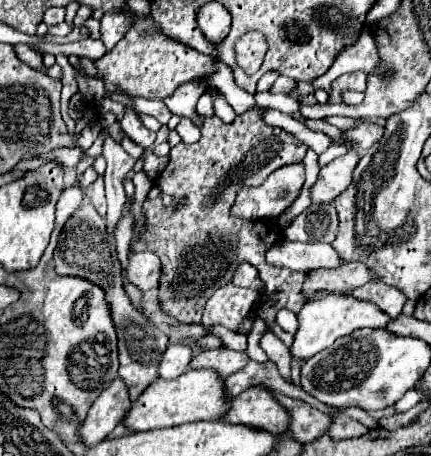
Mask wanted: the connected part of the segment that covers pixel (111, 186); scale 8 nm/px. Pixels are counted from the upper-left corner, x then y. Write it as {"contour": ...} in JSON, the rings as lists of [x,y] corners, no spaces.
{"contour":[[[104,136],[104,146],[102,146],[102,154],[106,158],[106,200],[108,200],[108,212],[106,212],[106,230],[110,236],[114,236],[116,224],[122,218],[124,206],[126,206],[126,192],[124,192],[124,180],[128,176],[128,172],[134,166],[134,158],[128,156],[124,152],[124,148],[110,136]]]}

